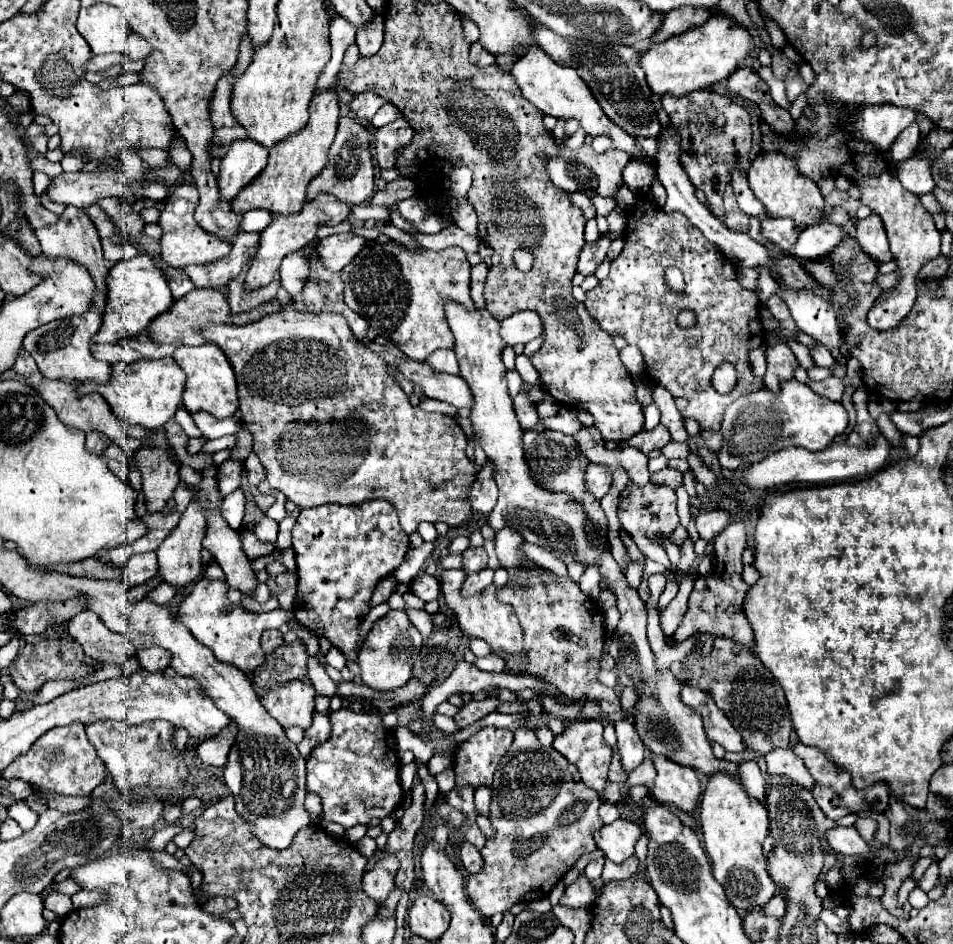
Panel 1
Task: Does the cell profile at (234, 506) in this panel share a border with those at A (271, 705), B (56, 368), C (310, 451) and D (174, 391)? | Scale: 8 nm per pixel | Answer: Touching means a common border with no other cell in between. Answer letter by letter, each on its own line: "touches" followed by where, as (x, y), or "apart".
A: apart
B: apart
C: apart
D: apart

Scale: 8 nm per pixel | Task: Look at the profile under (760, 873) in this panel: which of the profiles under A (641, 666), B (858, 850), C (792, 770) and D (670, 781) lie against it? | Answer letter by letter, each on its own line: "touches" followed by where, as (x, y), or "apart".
A: touches (724, 772)
B: apart
C: apart
D: touches (699, 799)

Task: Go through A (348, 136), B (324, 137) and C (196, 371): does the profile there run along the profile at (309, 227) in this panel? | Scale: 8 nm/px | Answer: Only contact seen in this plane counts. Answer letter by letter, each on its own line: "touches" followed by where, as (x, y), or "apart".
A: touches (329, 194)
B: touches (291, 212)
C: apart

